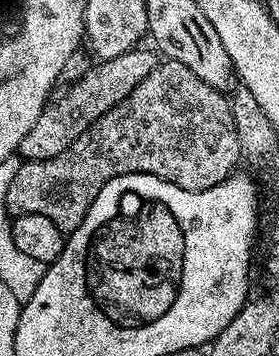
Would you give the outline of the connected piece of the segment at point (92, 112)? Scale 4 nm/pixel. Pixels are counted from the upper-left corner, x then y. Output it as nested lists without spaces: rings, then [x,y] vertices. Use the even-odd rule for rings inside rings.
[[[145,46],[132,48],[113,60],[102,60],[94,63],[85,74],[64,90],[58,91],[56,95],[46,104],[45,109],[35,118],[35,126],[27,130],[19,149],[19,156],[22,161],[42,160],[43,158],[55,158],[55,154],[63,154],[79,134],[83,134],[94,124],[107,110],[114,108],[159,62],[156,51],[148,52]],[[61,92],[61,93],[59,93]]]

